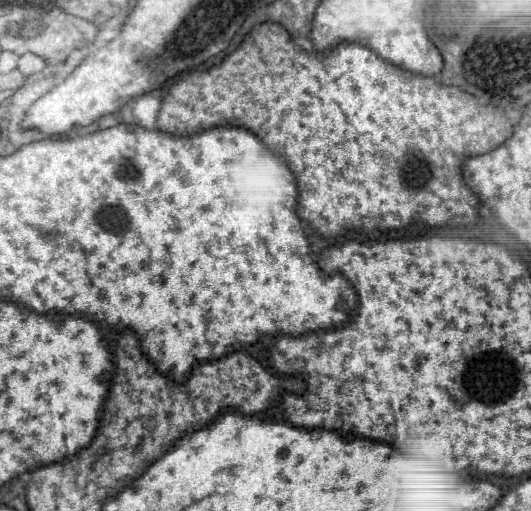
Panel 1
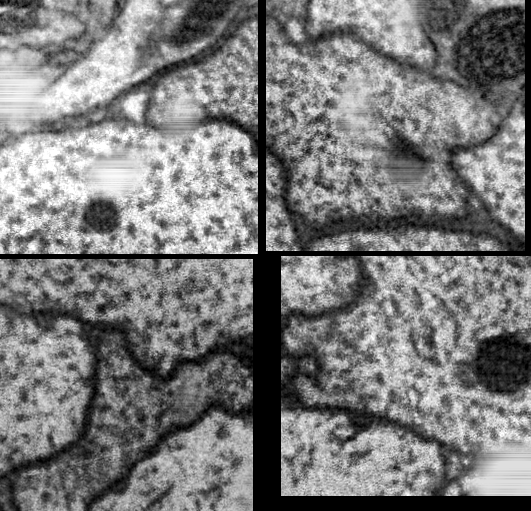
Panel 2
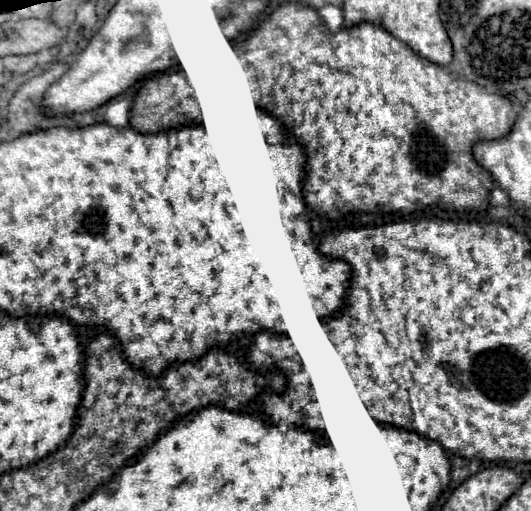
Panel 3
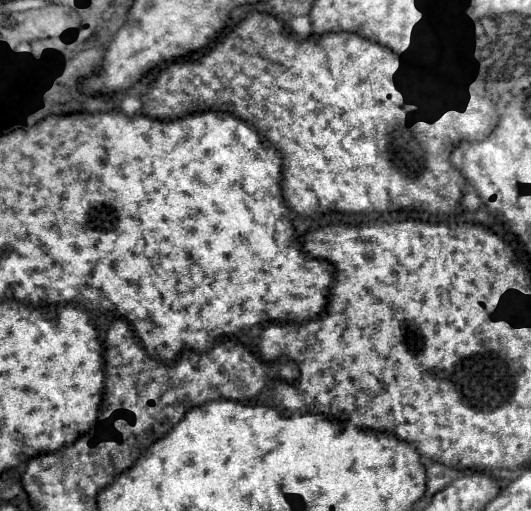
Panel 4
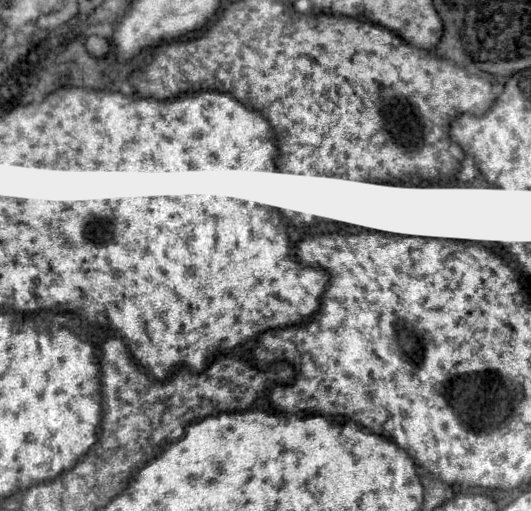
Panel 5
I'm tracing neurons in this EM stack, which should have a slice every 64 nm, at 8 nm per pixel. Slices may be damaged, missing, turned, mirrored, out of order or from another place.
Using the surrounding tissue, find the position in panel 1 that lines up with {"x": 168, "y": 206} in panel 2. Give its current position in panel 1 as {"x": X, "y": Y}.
{"x": 176, "y": 208}

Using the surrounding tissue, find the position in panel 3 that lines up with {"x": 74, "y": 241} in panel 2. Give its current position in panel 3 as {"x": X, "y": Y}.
{"x": 71, "y": 248}

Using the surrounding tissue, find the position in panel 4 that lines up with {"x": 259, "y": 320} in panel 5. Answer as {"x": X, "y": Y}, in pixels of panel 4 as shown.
{"x": 260, "y": 305}

